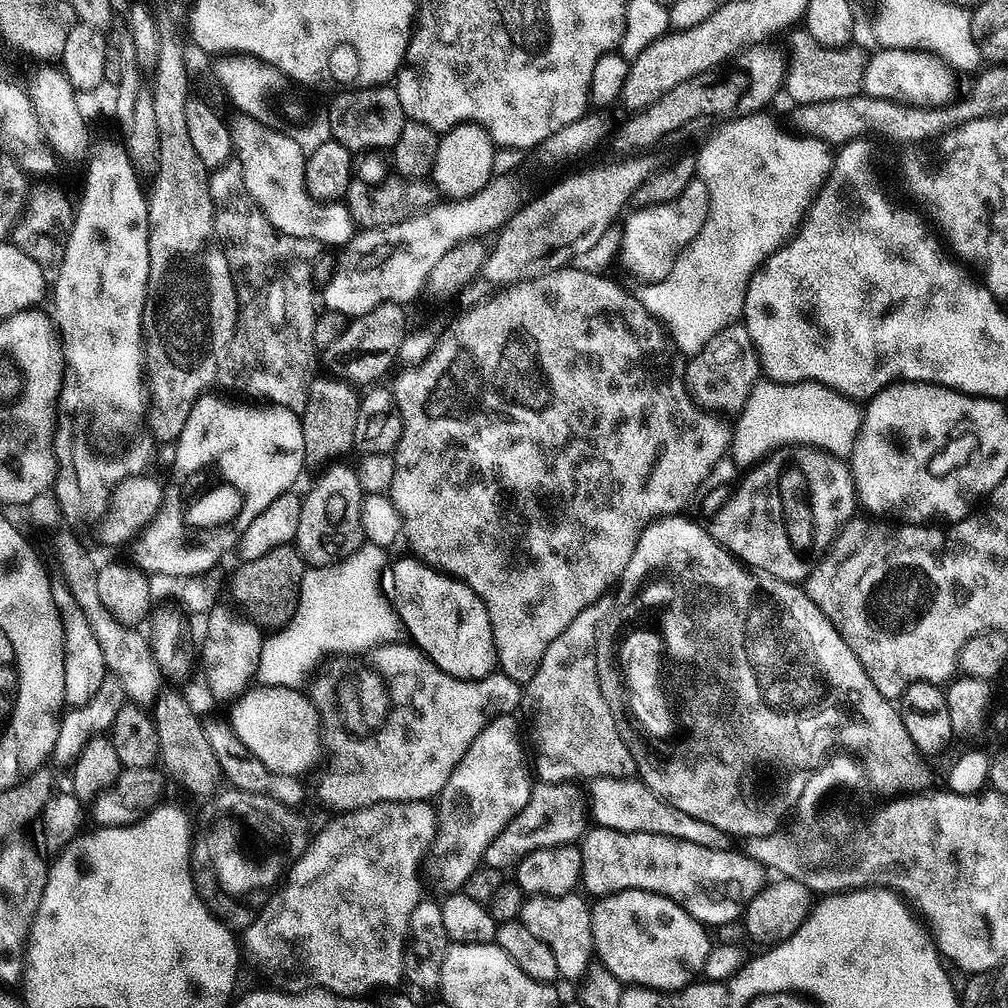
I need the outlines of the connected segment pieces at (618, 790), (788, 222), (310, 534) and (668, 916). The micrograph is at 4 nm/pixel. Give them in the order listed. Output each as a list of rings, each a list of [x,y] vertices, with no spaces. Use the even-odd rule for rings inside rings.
[[[598,778],[591,781],[587,785],[588,800],[592,803],[592,812],[590,808],[590,816],[592,816],[597,825],[610,830],[618,830],[619,832],[641,832],[642,834],[662,834],[669,836],[675,840],[685,840],[686,842],[694,842],[698,846],[706,846],[707,848],[723,848],[727,849],[730,844],[730,838],[722,830],[718,830],[714,826],[710,826],[708,822],[702,822],[698,818],[690,818],[690,814],[682,814],[682,810],[672,808],[660,796],[650,791],[647,784],[640,783],[639,779],[629,778],[626,780],[618,780],[616,778]]]
[[[763,111],[725,120],[701,146],[700,152],[695,155],[696,171],[710,190],[712,211],[708,220],[698,238],[680,255],[678,262],[674,262],[674,270],[670,270],[666,278],[639,285],[642,306],[646,306],[649,314],[664,325],[685,357],[699,354],[714,334],[726,330],[726,326],[737,323],[743,317],[750,278],[768,257],[795,236],[812,199],[819,194],[832,169],[834,152],[827,141],[805,134],[791,136],[786,129],[780,128],[774,117],[768,115],[767,111]],[[728,192],[732,192],[732,196],[740,196],[740,200],[752,200],[752,212],[748,212],[748,204],[744,204],[744,212],[728,208]]]
[[[332,462],[302,496],[302,514],[298,518],[298,534],[294,547],[300,551],[305,565],[337,564],[358,551],[366,542],[362,528],[362,502],[365,493],[351,463]]]
[[[622,890],[599,897],[591,905],[591,909],[595,959],[625,986],[653,988],[662,993],[679,992],[701,975],[708,952],[714,947],[713,941],[708,941],[709,929],[690,914],[686,914],[682,906],[662,894],[646,890]]]

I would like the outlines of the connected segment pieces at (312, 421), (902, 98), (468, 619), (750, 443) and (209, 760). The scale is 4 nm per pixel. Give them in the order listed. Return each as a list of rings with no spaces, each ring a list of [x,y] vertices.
[[[333,374],[317,375],[310,382],[306,410],[300,416],[304,458],[309,465],[333,461],[354,448],[354,426],[358,426],[361,393],[348,381]]]
[[[881,47],[879,51],[868,56],[863,95],[873,96],[878,100],[895,100],[897,104],[913,104],[919,108],[939,108],[957,95],[957,77],[940,57],[906,48]]]
[[[405,554],[401,560],[396,560],[386,568],[386,595],[391,603],[392,611],[400,619],[407,639],[424,655],[429,656],[446,674],[459,680],[481,680],[490,673],[497,671],[496,647],[492,623],[486,614],[486,606],[462,581],[455,580],[437,568],[431,568],[423,560],[416,559],[411,554]]]
[[[761,378],[750,390],[750,398],[746,398],[737,419],[739,419],[737,424],[734,424],[736,433],[730,445],[730,460],[733,460],[740,470],[747,470],[765,456],[780,450],[776,448],[782,447],[783,444],[788,444],[787,446],[811,444],[813,448],[820,448],[823,452],[841,458],[851,457],[860,434],[862,408],[849,396],[843,396],[841,392],[835,392],[824,384],[815,384],[813,380],[803,380],[801,384],[780,384],[777,380]]]
[[[161,690],[151,705],[152,721],[158,730],[158,746],[160,747],[159,763],[164,763],[163,771],[173,776],[182,787],[190,792],[202,792],[206,796],[217,791],[221,783],[220,767],[208,745],[204,733],[205,725],[200,724],[192,704],[180,692]]]

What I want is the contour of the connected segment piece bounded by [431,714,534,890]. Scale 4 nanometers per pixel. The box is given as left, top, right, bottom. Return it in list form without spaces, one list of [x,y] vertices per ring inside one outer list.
[[[509,714],[491,720],[476,735],[474,742],[470,742],[470,750],[466,750],[466,754],[462,754],[462,762],[456,767],[454,774],[450,774],[446,786],[440,791],[438,833],[431,855],[436,856],[436,876],[445,884],[445,889],[463,889],[470,874],[474,874],[476,869],[481,867],[486,854],[486,846],[490,846],[490,842],[494,842],[494,838],[498,838],[498,834],[502,834],[502,830],[520,813],[522,806],[526,806],[526,802],[530,798],[534,776],[530,771],[530,760],[526,755],[525,745],[524,748],[520,745],[522,724],[521,721],[519,724],[515,720],[516,718],[515,715]]]

